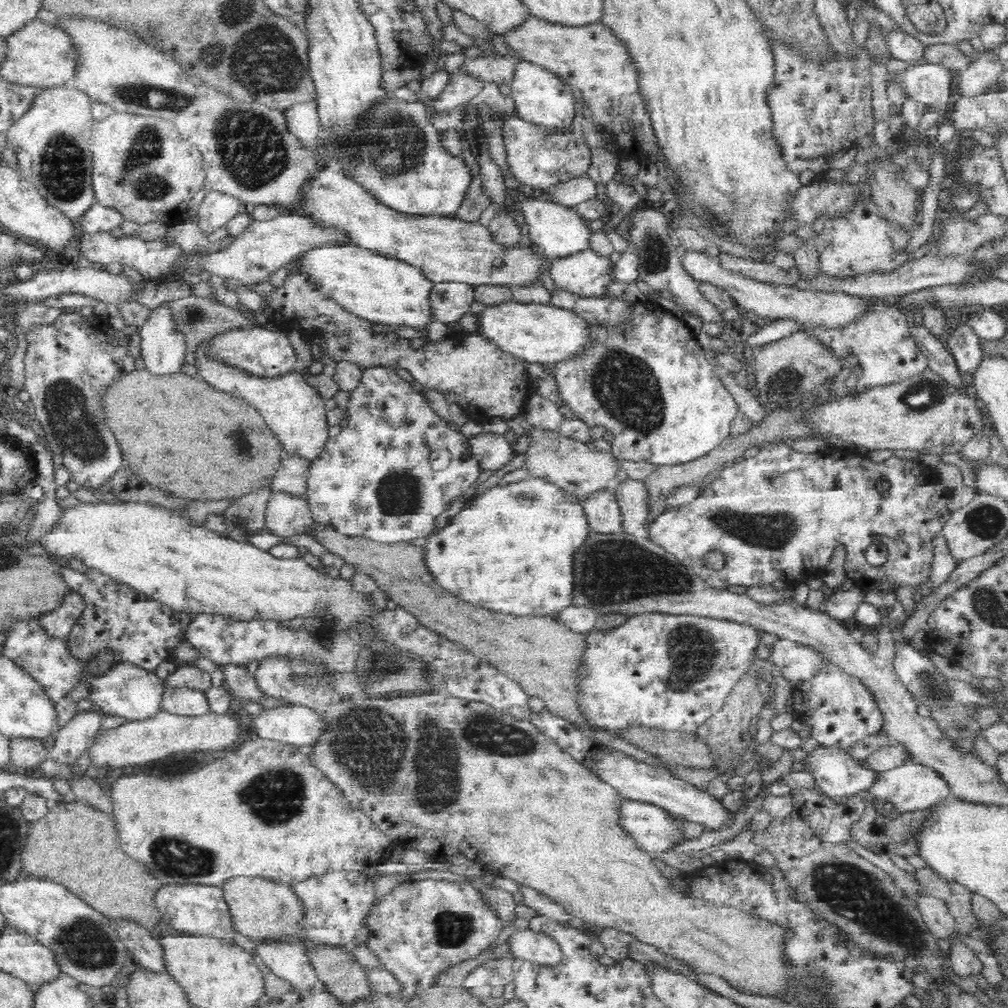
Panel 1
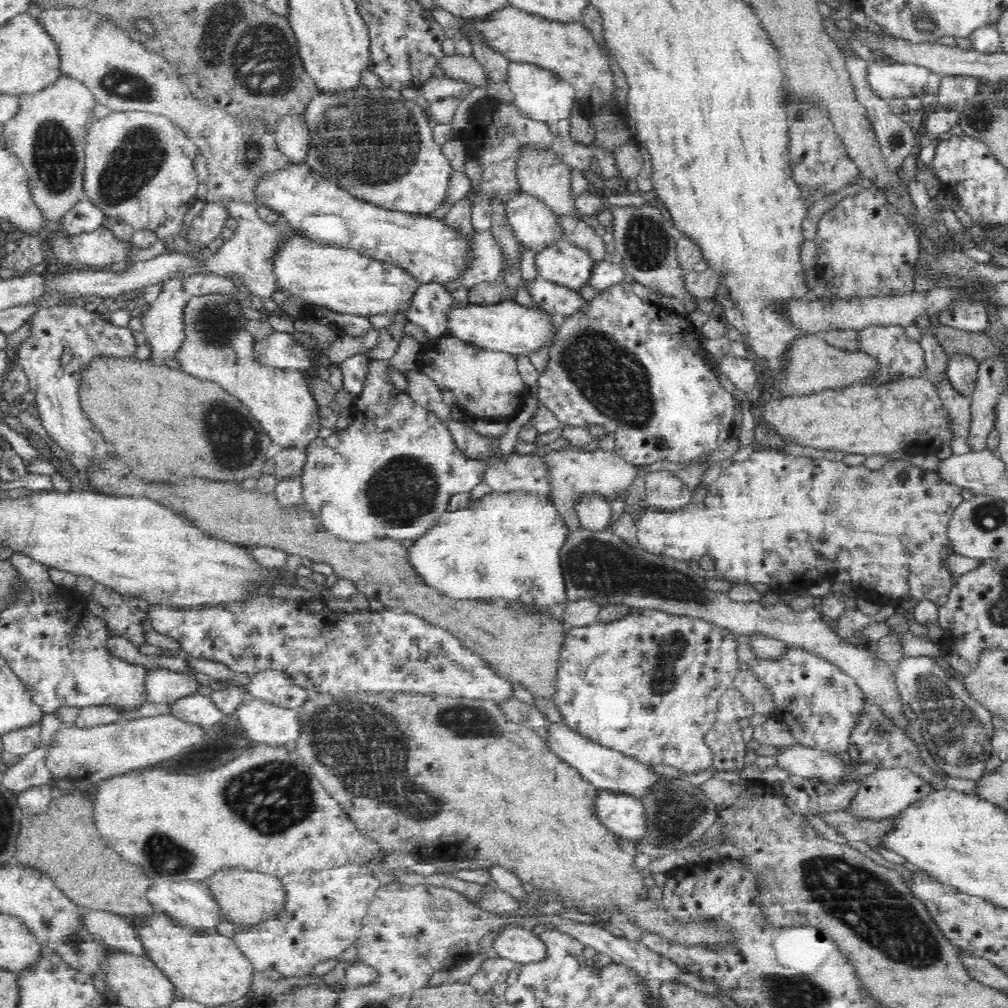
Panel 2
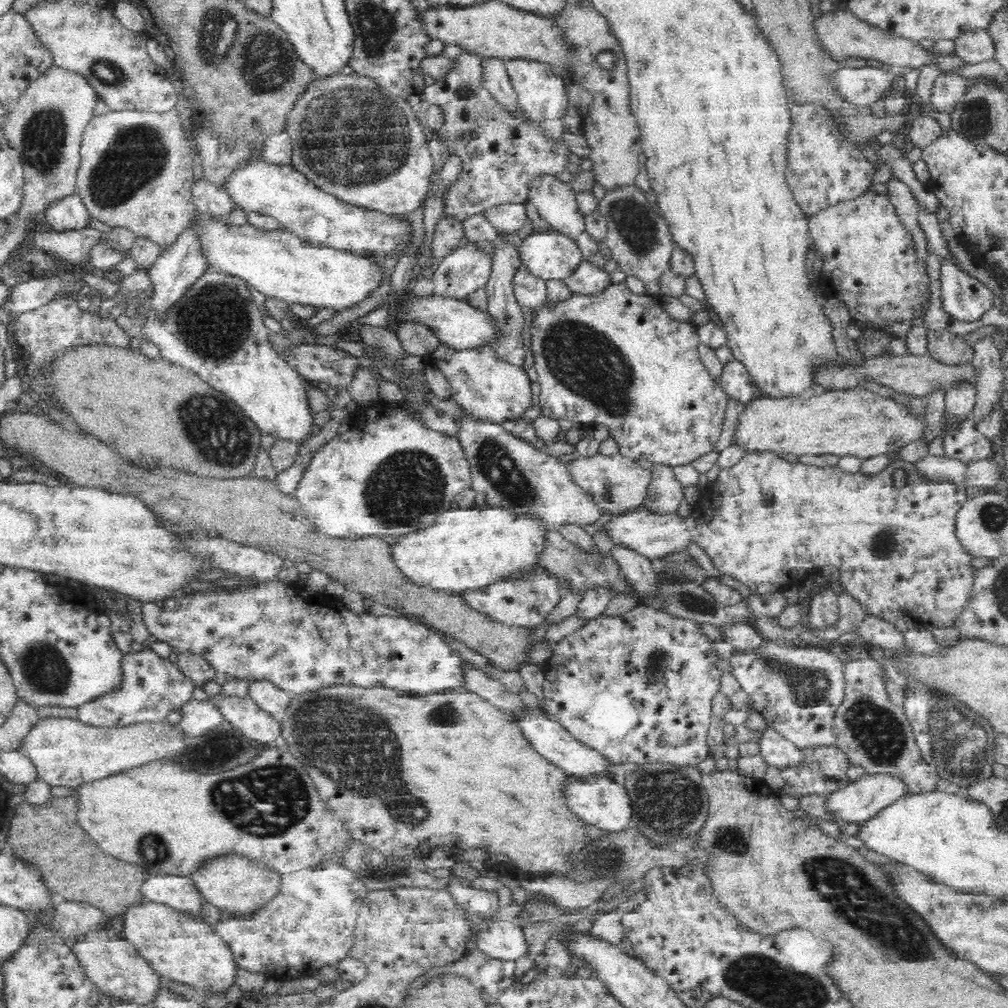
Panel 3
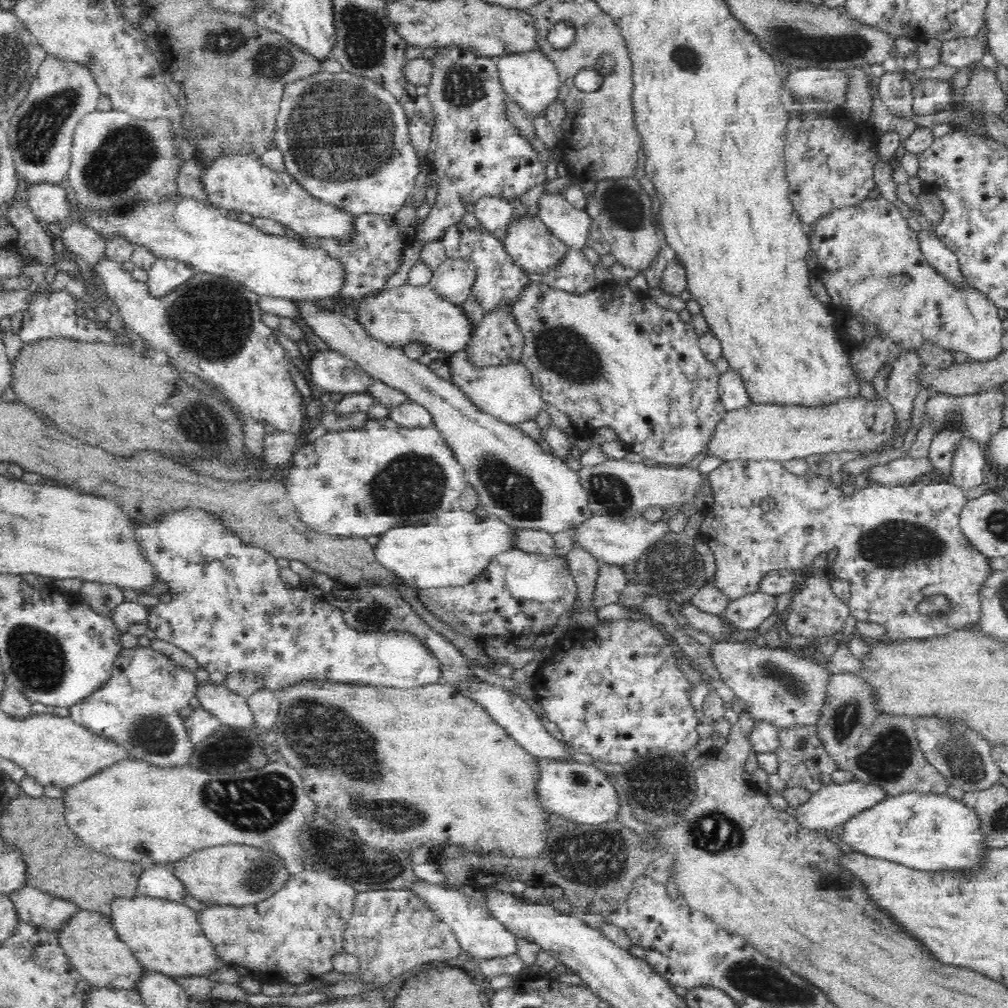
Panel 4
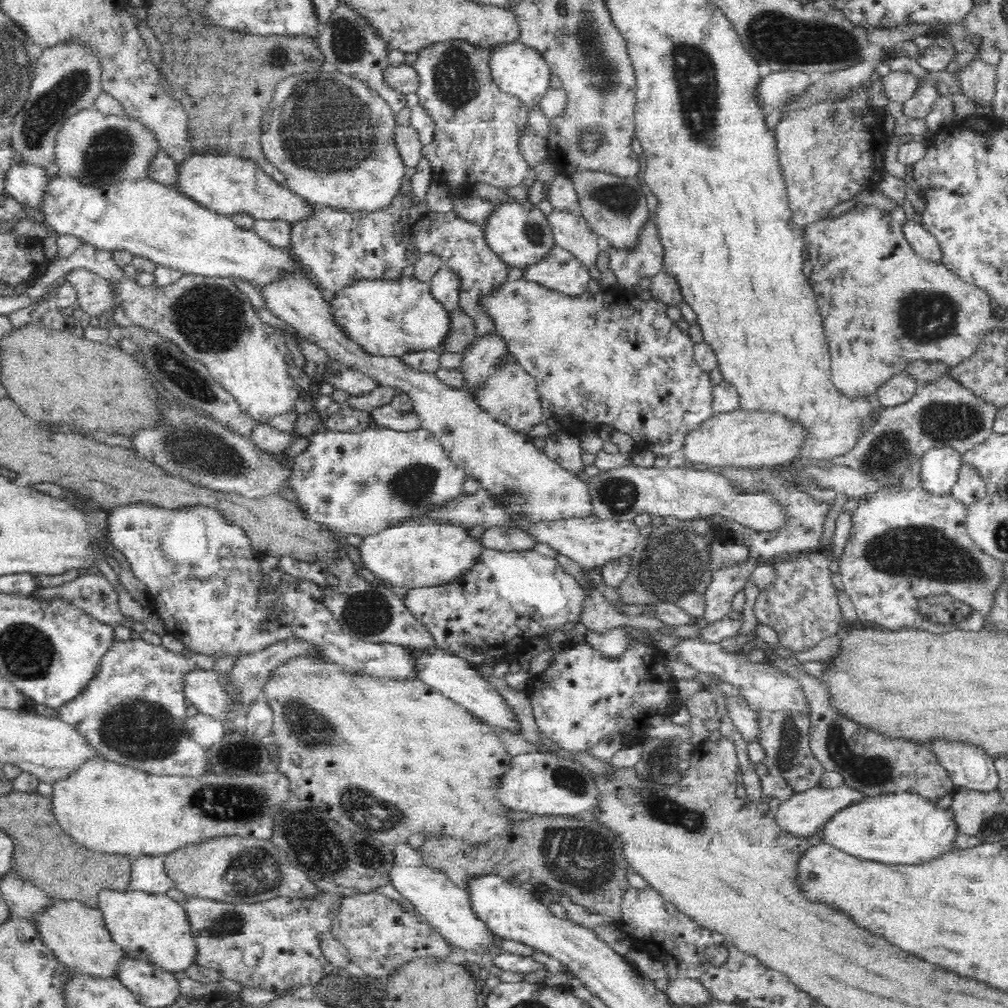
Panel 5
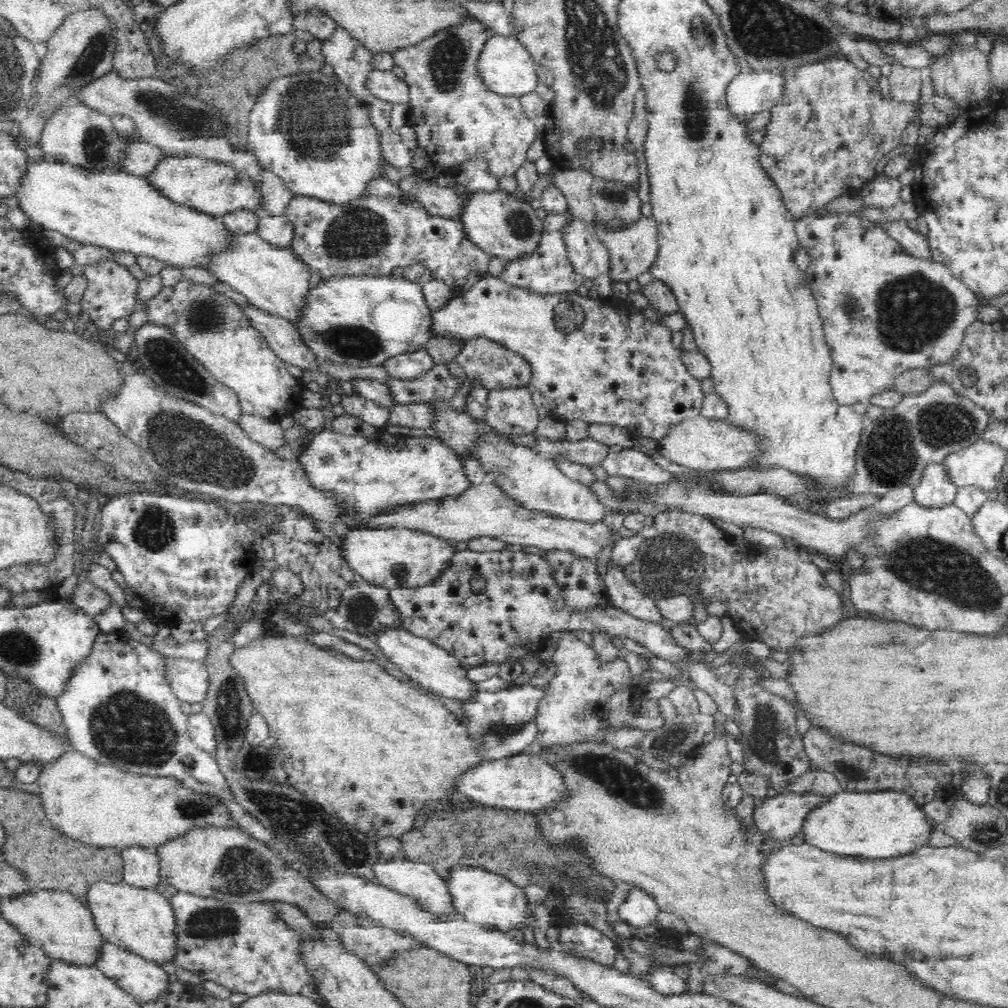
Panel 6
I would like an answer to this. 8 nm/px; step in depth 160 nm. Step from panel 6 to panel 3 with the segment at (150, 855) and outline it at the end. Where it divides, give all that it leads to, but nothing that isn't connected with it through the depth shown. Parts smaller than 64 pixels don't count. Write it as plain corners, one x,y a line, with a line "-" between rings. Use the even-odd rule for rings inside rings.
157,875
144,882
141,894
147,903
166,905
181,913
199,918
207,902
190,877

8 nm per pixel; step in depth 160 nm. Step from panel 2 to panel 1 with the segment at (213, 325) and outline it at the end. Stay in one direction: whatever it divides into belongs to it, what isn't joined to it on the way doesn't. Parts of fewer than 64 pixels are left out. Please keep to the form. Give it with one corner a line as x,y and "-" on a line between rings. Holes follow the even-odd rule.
212,338
204,340
196,350
195,366
197,374
204,380
208,380
216,390
228,392
232,396
244,398
249,406
252,406
276,433
280,439
285,454
296,455
308,460
311,464
317,462
326,449
330,436
330,424
326,416
326,399
319,396
319,393
307,382
305,374
293,370
283,377
259,378
242,373
241,369
233,369
221,362
206,358
203,348

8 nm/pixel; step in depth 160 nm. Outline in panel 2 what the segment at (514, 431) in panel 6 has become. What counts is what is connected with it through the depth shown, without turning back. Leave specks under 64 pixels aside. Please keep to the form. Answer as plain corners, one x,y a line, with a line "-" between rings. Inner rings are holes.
452,335
441,336
438,340
428,340
422,346
423,352
417,358
417,370
444,390
452,391
456,397
456,405
468,419
484,419
496,422
497,418
516,415
528,396
526,384
518,370
517,357
497,350
490,350
466,343

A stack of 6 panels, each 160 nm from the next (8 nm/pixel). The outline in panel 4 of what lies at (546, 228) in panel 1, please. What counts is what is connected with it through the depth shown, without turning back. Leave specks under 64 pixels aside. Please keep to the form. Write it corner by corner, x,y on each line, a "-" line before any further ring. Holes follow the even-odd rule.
498,197
480,198
474,206
475,218
490,233
501,234
506,231
515,213
510,202

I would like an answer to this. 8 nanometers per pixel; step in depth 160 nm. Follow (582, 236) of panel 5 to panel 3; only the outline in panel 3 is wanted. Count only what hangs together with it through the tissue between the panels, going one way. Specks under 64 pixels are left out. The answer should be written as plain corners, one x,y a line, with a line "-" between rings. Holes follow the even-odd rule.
536,174
528,182
528,200
557,230
576,240
584,232
585,214
579,210
576,192
553,174

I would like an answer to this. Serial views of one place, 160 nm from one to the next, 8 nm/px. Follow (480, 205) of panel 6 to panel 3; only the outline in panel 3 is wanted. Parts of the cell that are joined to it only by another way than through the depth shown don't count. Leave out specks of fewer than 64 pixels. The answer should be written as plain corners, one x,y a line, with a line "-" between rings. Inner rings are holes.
533,232
521,242
518,241
522,266
533,275
546,280
564,280
570,274
578,270
580,263
584,260
582,252
574,239
560,232

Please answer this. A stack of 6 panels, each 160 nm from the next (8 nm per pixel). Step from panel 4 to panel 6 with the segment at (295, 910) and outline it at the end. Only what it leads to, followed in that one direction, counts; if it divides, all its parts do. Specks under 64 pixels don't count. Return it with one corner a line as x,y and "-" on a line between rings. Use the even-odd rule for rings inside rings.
182,893
169,901
176,911
178,924
179,953
174,964
190,972
226,987
232,993
243,993
250,997
266,993
298,994
306,984
314,983
312,973
304,962
303,936
291,928
280,917
275,904
270,902
238,903
223,902
214,898

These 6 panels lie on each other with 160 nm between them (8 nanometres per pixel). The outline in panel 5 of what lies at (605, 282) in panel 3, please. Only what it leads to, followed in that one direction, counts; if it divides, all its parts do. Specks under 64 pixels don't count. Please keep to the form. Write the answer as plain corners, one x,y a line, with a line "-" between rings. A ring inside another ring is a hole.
558,245
552,248
551,254
535,265
526,267
523,272
522,278
570,296
586,292
590,284
588,266

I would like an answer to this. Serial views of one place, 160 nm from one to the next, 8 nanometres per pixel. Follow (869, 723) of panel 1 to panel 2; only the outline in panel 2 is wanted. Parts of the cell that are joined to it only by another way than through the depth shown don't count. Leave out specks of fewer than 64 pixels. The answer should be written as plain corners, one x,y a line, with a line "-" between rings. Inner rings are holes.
793,647
789,648
788,654
784,658
779,660
756,658
752,659
748,665
752,674
759,678
764,688
767,688
774,698
776,710
772,716
786,722
797,743
804,747
832,751
833,753
842,753
848,750
851,732
866,710
865,694
851,676
844,674
838,666
832,665
815,654

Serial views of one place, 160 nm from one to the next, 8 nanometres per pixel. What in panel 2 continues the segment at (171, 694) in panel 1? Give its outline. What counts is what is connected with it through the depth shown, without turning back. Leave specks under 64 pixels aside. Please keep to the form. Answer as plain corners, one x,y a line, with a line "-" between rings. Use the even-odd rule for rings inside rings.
194,693
182,698
177,698
170,704
170,712
176,718
186,722
196,723
206,729
215,729
225,726
225,715
214,704
211,695

